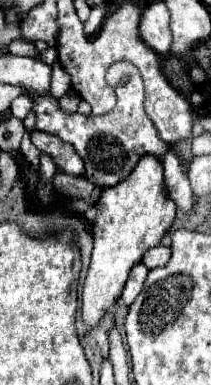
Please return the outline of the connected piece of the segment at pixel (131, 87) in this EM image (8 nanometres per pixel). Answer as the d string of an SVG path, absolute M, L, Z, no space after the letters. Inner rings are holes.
M130 62L112 64L106 74L106 82L116 88L118 104L112 112L102 116L64 112L50 92L38 94L22 86L22 94L34 100L32 110L36 114L36 128L48 134L56 134L64 142L70 142L84 160L88 180L96 186L114 186L132 172L132 168L144 154L162 158L168 150L168 144L158 136L156 126L144 112L144 82L138 68Z

